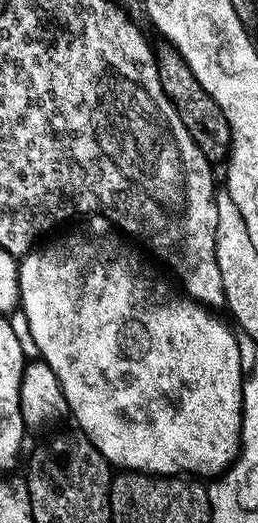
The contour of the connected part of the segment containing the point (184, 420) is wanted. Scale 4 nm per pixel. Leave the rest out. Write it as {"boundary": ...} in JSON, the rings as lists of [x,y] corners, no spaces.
{"boundary":[[[94,214],[86,223],[90,224],[76,229],[75,232],[66,232],[55,240],[47,239],[31,248],[21,257],[18,266],[20,312],[26,315],[26,328],[30,331],[35,346],[38,347],[37,355],[45,360],[52,374],[56,374],[60,382],[62,393],[70,407],[69,415],[72,420],[74,416],[73,423],[95,444],[100,454],[115,469],[149,472],[155,476],[179,474],[193,474],[198,478],[221,476],[238,457],[242,438],[242,363],[237,335],[233,331],[230,333],[231,325],[229,323],[226,325],[218,314],[205,304],[190,299],[173,283],[170,285],[168,281],[162,280],[161,274],[149,264],[151,261],[145,255],[142,257],[140,253],[134,252],[135,245],[128,242],[125,235],[115,231],[106,217]]]}

